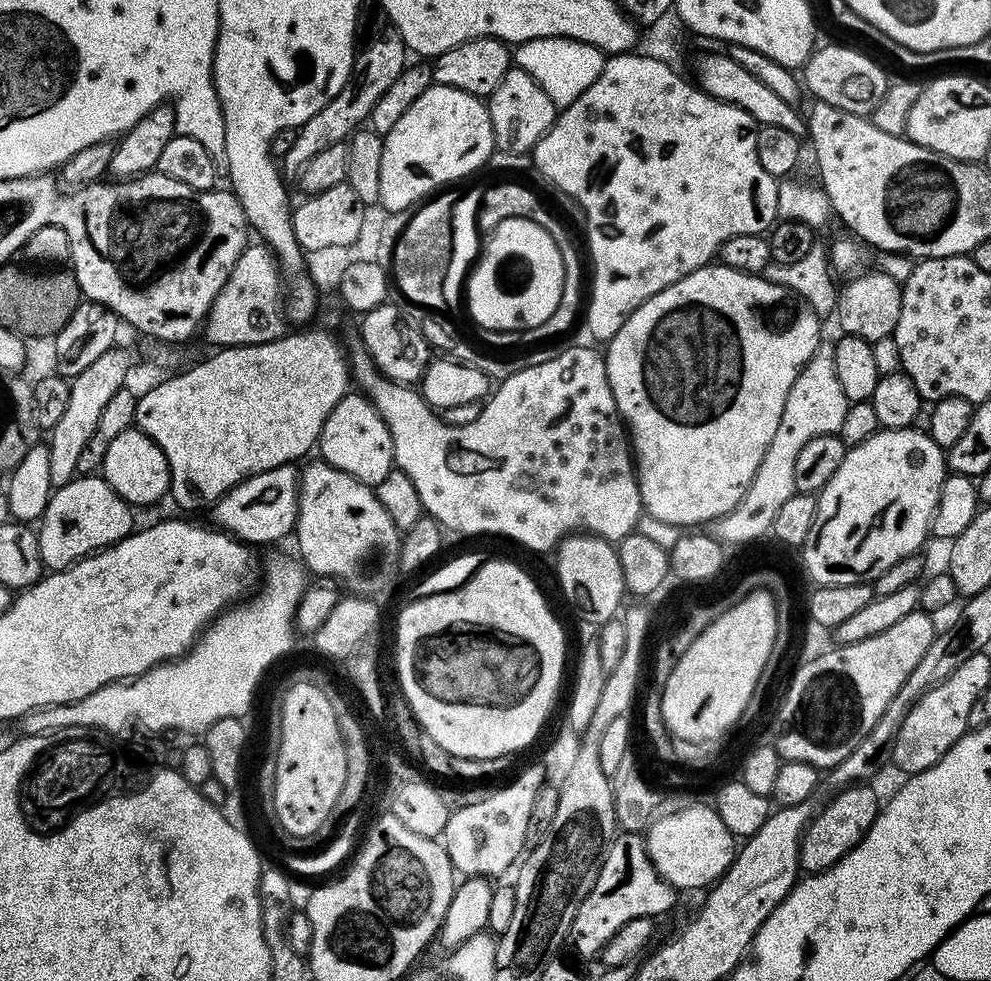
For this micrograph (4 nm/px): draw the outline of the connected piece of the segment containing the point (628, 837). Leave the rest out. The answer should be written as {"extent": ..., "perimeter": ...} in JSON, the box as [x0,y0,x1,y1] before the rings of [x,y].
{"extent":[568,831,677,959],"perimeter":[[[621,831],[608,846],[608,853],[600,867],[598,878],[586,894],[582,906],[578,906],[578,914],[574,914],[574,922],[568,931],[570,948],[582,959],[599,957],[606,942],[614,938],[626,922],[634,918],[651,916],[660,918],[663,912],[668,912],[675,902],[677,893],[672,885],[667,884],[656,872],[652,860],[648,856],[648,845],[643,835],[635,832]]]}

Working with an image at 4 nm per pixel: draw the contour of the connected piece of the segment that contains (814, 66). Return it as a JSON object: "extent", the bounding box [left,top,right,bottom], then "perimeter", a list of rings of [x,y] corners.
{"extent":[802,44,890,114],"perimeter":[[[840,44],[817,47],[802,68],[803,87],[812,91],[816,100],[857,114],[871,114],[882,102],[889,83],[890,77],[870,57]]]}

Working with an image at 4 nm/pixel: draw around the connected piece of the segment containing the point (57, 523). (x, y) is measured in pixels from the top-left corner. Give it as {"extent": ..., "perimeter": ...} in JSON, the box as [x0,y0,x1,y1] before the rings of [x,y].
{"extent":[38,474,133,570],"perimeter":[[[80,474],[53,491],[38,524],[41,562],[48,570],[63,570],[93,552],[109,548],[133,531],[133,509],[100,474]]]}

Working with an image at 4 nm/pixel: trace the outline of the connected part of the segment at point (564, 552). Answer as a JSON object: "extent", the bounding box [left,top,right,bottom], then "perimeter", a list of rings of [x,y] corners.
{"extent":[555,534,626,626],"perimeter":[[[573,534],[560,541],[555,549],[556,576],[564,596],[596,626],[605,624],[621,611],[626,589],[622,578],[622,566],[618,562],[616,548],[598,536]]]}

